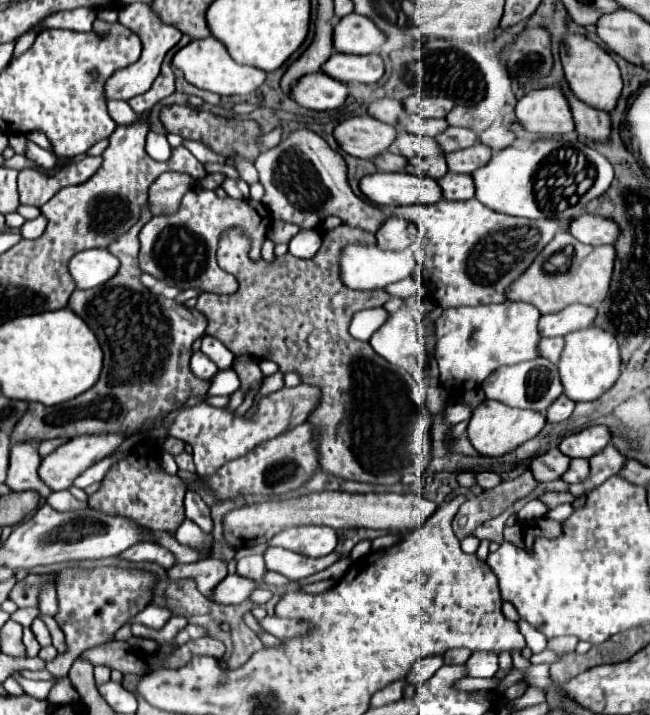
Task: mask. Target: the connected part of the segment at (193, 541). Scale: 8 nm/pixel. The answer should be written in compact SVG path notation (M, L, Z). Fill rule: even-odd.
M184 519L184 523L178 527L178 531L174 535L182 545L190 545L194 549L198 549L198 541L202 541L200 527L190 519Z

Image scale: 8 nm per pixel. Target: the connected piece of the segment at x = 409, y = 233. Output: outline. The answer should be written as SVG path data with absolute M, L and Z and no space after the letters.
M390 213L378 229L376 241L382 245L382 249L406 249L418 241L418 227L414 227L412 221L404 221L402 217Z

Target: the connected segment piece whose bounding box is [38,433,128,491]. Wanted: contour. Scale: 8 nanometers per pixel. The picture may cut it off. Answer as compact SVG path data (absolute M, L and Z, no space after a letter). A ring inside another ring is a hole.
M100 433L100 435L78 435L74 439L70 439L68 443L64 443L62 447L58 447L56 451L52 451L50 455L46 455L42 459L42 469L38 469L38 473L42 475L42 481L46 481L46 485L54 491L62 491L68 489L72 485L72 481L86 471L90 465L94 465L96 461L112 455L124 441L128 439L128 435L124 433Z

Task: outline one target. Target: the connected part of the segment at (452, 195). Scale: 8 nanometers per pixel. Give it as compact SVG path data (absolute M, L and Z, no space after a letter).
M446 173L442 181L438 181L442 187L444 199L456 199L456 201L466 201L472 199L476 193L474 181L470 175L460 175L460 173Z

